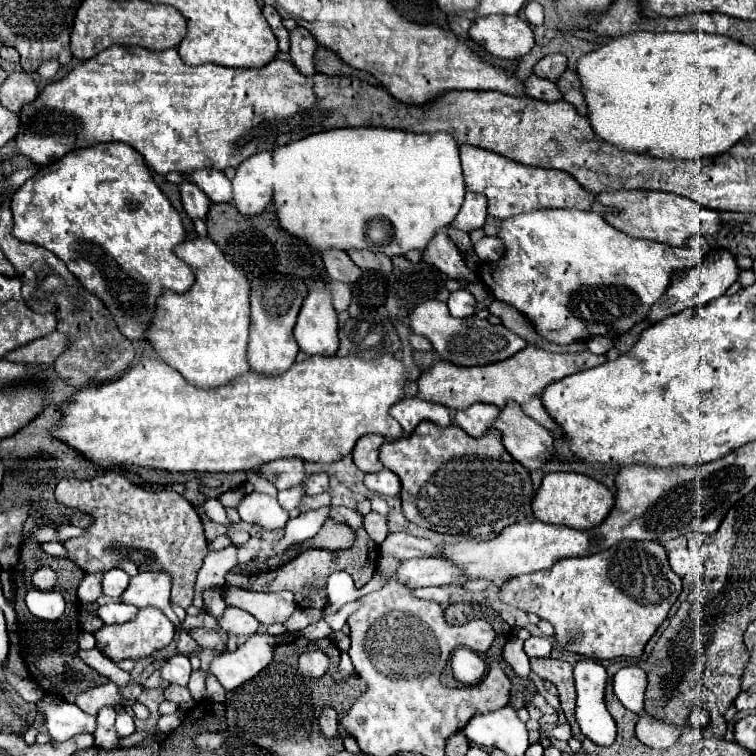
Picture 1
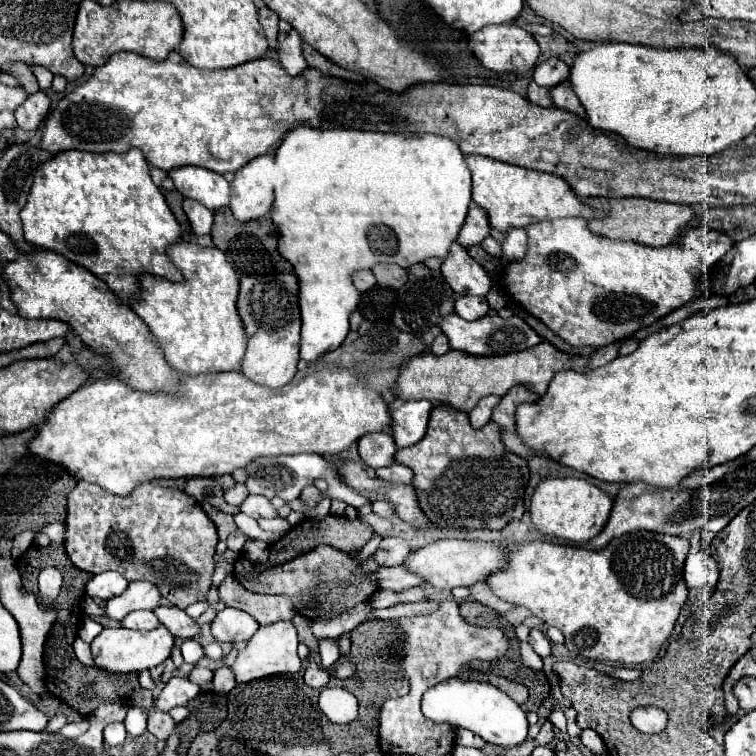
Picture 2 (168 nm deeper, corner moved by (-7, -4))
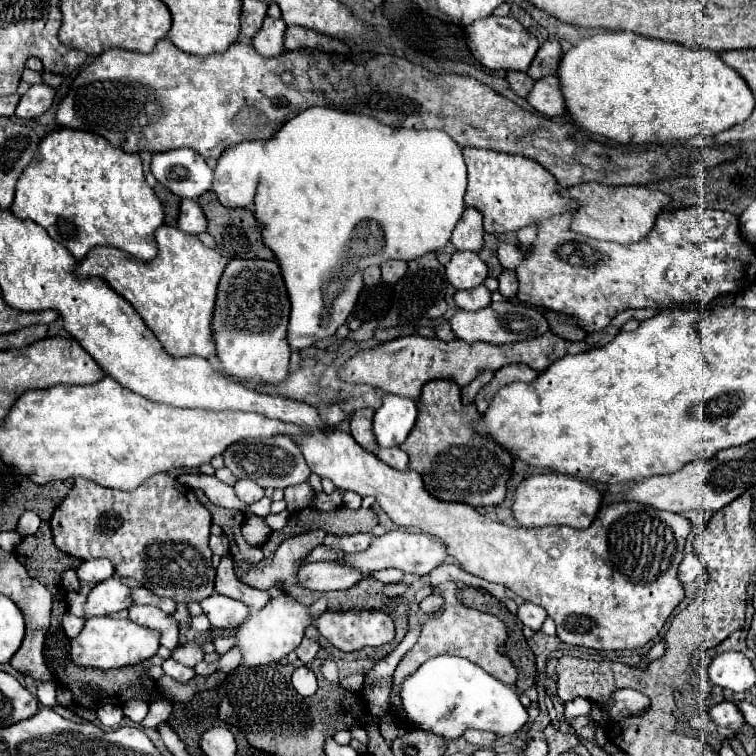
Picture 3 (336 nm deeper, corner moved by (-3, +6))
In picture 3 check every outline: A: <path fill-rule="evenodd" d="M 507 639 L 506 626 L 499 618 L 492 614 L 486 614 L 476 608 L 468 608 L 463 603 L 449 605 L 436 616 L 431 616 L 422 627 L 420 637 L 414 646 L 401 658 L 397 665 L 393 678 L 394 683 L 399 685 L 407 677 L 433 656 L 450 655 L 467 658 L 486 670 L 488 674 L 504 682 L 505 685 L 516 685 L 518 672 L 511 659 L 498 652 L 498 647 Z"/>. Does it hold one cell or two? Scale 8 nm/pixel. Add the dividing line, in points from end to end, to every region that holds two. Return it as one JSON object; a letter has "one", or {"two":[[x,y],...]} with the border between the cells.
{"A":"one"}

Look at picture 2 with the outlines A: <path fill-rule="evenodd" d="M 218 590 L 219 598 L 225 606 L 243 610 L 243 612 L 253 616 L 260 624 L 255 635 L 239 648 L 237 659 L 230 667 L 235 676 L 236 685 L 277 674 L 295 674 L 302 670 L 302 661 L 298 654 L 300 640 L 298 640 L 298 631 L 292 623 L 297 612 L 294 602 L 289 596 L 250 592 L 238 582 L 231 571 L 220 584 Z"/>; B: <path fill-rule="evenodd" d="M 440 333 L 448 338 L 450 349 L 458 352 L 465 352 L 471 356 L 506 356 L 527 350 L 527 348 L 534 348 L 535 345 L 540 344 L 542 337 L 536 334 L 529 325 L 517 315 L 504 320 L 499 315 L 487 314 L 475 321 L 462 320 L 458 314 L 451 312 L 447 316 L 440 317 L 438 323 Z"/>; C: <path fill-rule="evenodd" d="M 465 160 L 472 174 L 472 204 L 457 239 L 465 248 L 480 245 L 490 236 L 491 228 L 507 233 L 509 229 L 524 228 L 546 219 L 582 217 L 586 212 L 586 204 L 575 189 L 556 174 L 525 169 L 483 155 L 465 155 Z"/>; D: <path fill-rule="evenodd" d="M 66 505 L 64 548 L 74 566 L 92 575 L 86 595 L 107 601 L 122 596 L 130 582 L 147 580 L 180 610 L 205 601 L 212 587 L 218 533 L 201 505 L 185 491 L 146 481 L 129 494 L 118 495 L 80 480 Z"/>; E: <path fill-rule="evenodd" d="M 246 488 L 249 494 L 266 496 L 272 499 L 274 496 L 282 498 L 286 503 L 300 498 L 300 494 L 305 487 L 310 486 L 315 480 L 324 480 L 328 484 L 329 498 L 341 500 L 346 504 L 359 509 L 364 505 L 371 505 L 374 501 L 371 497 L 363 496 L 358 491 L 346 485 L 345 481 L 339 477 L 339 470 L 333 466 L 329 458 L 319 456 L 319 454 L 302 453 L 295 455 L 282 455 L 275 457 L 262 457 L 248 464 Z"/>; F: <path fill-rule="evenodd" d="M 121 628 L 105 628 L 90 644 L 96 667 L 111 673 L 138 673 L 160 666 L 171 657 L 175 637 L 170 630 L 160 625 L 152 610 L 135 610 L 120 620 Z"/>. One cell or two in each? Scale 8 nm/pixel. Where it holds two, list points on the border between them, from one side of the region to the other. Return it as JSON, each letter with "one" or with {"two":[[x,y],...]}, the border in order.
{"A":{"two":[[291,621],[282,620],[260,626]]},"B":"one","C":{"two":[[472,202],[474,201],[486,212],[488,222],[492,227]]},"D":{"two":[[92,575],[106,570],[113,570],[118,571],[129,582]]},"E":"one","F":{"two":[[160,625],[150,629],[122,627]]}}

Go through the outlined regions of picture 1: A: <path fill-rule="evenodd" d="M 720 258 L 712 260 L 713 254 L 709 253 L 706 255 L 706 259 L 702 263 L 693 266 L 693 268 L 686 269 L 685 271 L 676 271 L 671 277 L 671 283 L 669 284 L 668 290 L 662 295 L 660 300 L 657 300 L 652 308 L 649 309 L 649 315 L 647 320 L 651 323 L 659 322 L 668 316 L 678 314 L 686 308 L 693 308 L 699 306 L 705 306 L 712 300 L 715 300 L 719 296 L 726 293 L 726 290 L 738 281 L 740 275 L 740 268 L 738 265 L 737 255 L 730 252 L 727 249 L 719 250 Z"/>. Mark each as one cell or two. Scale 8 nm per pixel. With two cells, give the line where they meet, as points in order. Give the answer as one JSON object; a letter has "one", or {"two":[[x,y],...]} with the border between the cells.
{"A":"one"}

